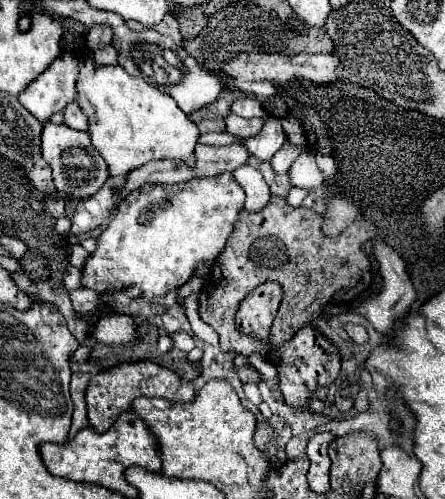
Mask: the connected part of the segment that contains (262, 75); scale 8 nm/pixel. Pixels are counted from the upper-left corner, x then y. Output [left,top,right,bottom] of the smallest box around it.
[223,55,343,85]

